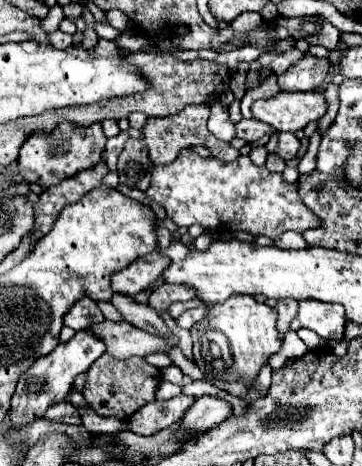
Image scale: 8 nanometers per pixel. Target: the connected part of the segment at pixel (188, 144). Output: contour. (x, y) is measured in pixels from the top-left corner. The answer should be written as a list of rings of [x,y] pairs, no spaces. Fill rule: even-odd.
[[[204,104],[204,106],[186,106],[182,112],[174,114],[174,116],[166,116],[166,118],[150,118],[148,124],[142,128],[144,132],[144,142],[148,146],[148,152],[150,152],[150,158],[154,164],[168,164],[168,162],[174,162],[178,158],[178,152],[180,150],[186,150],[186,148],[196,148],[196,146],[204,146],[210,150],[212,158],[218,158],[218,160],[226,160],[226,162],[232,162],[240,156],[240,152],[236,148],[232,148],[230,144],[224,144],[220,142],[218,138],[214,138],[208,128],[206,128],[206,122],[208,122],[208,116],[210,116],[210,108]]]

